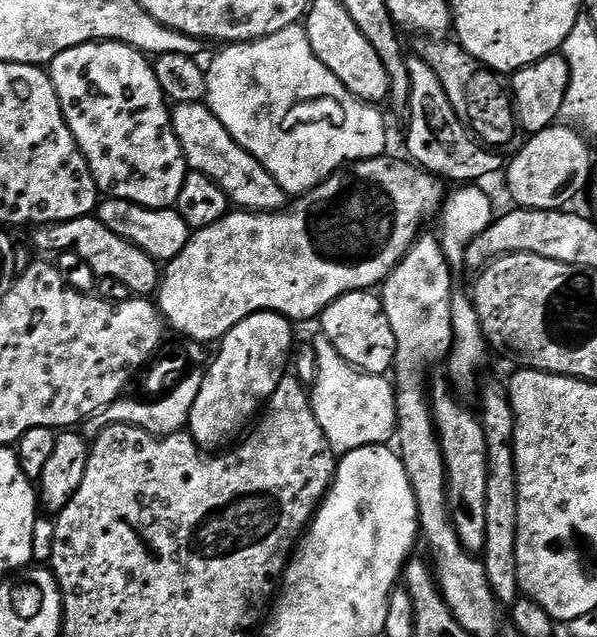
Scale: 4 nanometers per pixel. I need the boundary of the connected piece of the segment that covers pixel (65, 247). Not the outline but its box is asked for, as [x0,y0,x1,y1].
[34,215,161,297]

